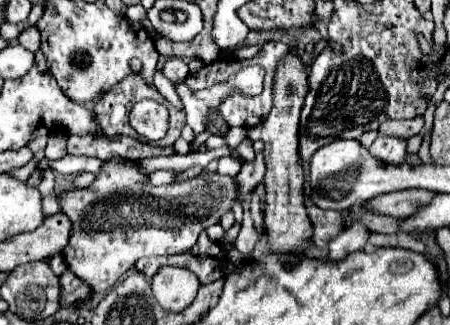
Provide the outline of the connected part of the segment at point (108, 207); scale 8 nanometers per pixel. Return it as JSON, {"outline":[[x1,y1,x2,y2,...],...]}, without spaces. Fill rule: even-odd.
{"outline":[[124,158,106,160,96,180,84,190,68,190,58,196,62,214,72,222,68,244,62,252,76,278,90,284,94,292,112,288,124,272,134,268,142,256,170,256,192,248,202,230,218,224,232,210,236,180,218,172,168,186,152,186,138,164]]}

